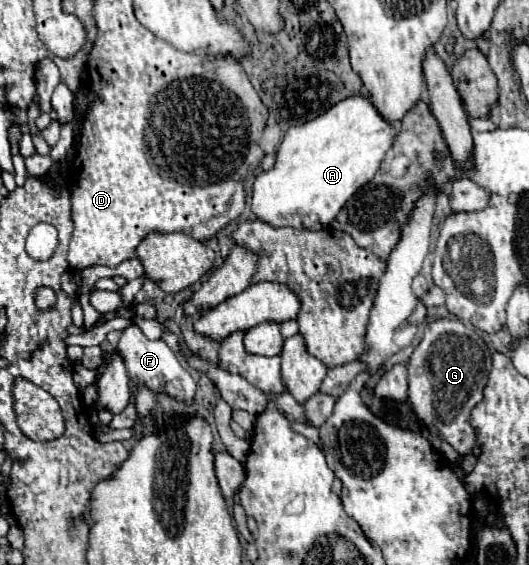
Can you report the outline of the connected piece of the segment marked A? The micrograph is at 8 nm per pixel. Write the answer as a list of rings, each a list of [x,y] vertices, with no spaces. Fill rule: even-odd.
[[[346,97],[324,115],[286,131],[276,165],[254,181],[252,211],[272,227],[326,229],[344,203],[374,177],[394,137],[396,125],[380,117],[370,97]]]

